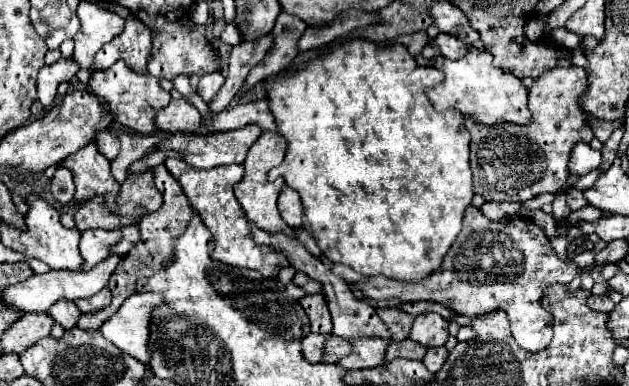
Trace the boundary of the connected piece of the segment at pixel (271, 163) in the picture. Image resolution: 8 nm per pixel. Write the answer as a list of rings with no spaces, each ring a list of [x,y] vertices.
[[[262,131],[260,139],[258,139],[258,141],[254,143],[254,147],[250,147],[250,151],[248,151],[248,157],[246,157],[246,161],[244,161],[244,171],[246,171],[246,173],[244,173],[242,181],[236,183],[234,193],[236,193],[238,203],[240,203],[242,209],[246,211],[246,219],[252,221],[258,229],[262,229],[262,231],[282,231],[282,233],[286,233],[286,235],[290,235],[290,237],[296,237],[294,231],[292,231],[292,227],[288,227],[288,225],[282,221],[282,217],[280,217],[280,213],[278,213],[278,209],[276,209],[276,199],[278,199],[280,189],[276,189],[274,183],[268,183],[268,171],[270,171],[272,167],[276,167],[276,165],[282,163],[284,153],[286,153],[286,141],[282,141],[282,135],[270,133],[270,131]]]

